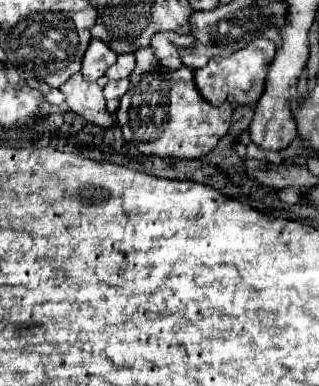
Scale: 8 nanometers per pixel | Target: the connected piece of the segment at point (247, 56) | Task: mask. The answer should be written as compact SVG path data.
M254 40L248 48L234 52L228 58L212 58L204 68L196 70L196 86L206 100L222 104L224 100L236 104L252 104L262 96L268 66L276 54L276 44L272 40Z

